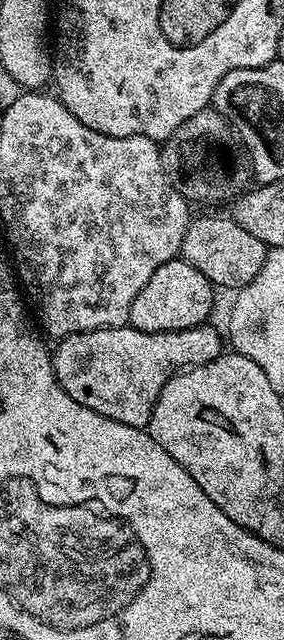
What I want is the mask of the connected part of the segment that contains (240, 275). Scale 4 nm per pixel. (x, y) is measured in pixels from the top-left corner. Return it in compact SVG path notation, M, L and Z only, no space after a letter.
M211 214L208 218L192 217L189 228L185 232L185 240L181 240L179 253L201 276L205 276L211 281L211 285L216 288L231 290L237 292L257 272L261 272L261 264L265 264L265 256L268 252L268 246L257 236L252 236L250 232L245 232L241 224L237 224L229 216L218 218L217 215Z

